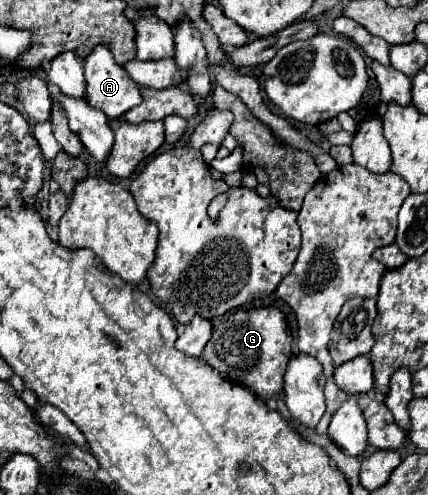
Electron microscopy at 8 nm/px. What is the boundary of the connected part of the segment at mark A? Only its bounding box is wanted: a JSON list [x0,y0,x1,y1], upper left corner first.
[84,47,142,119]

